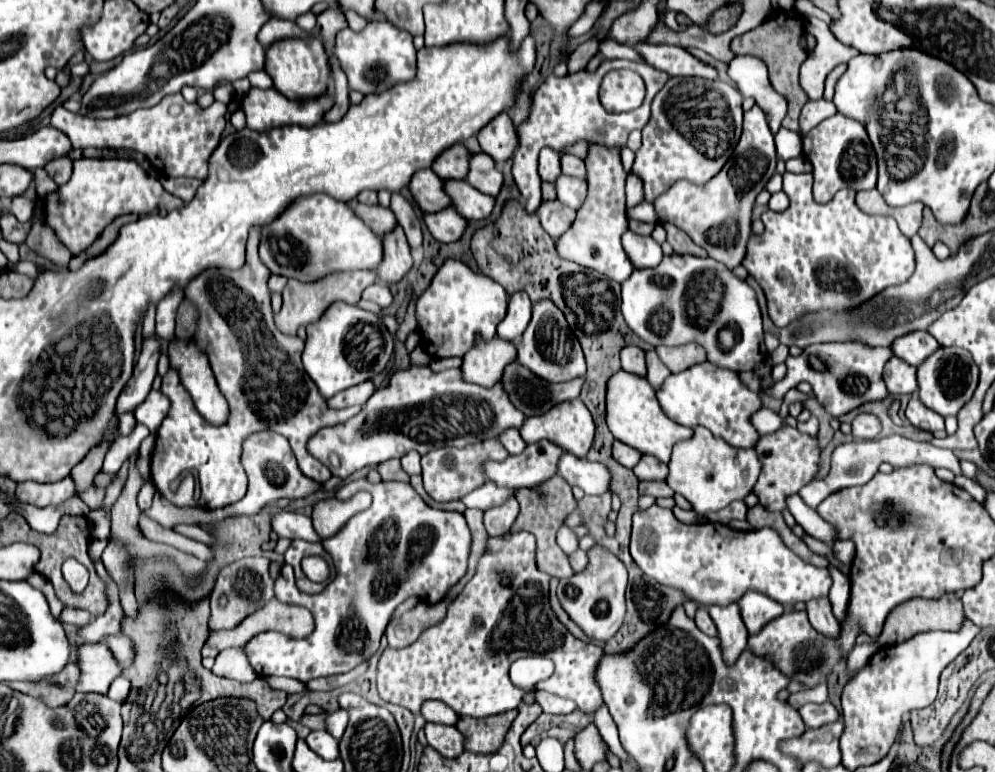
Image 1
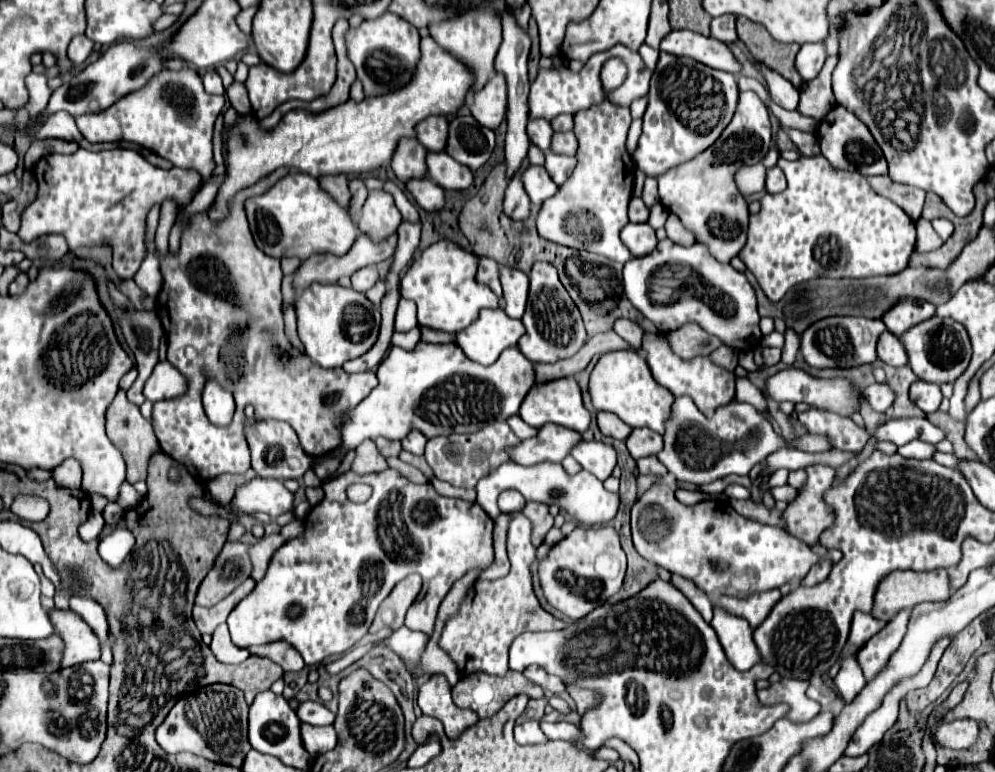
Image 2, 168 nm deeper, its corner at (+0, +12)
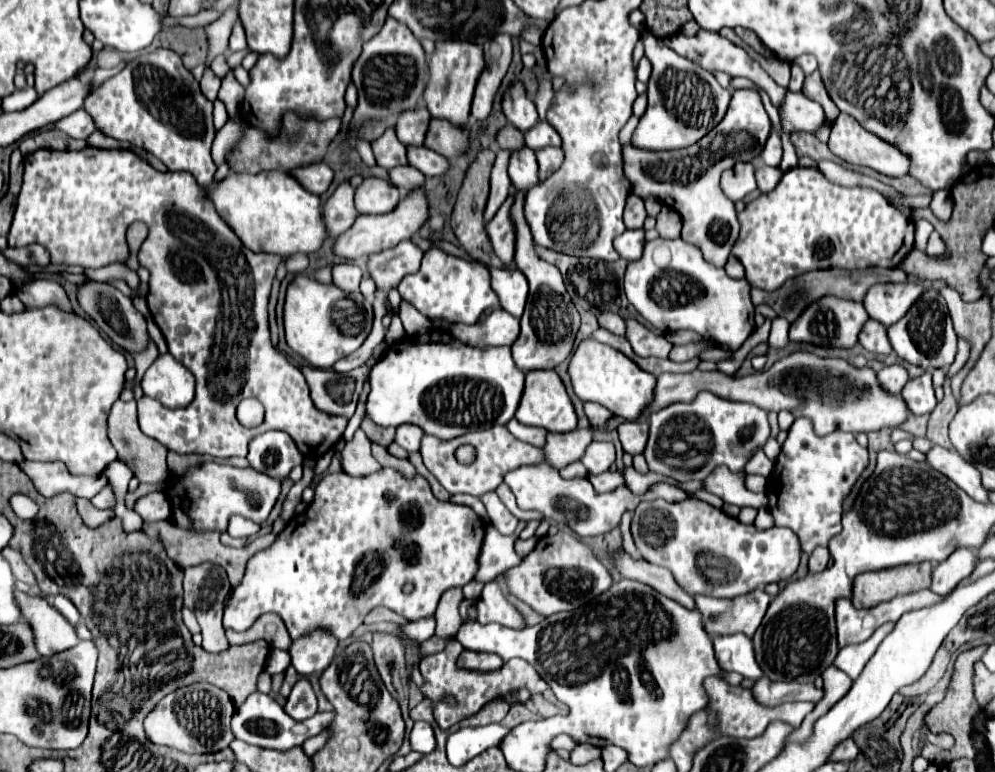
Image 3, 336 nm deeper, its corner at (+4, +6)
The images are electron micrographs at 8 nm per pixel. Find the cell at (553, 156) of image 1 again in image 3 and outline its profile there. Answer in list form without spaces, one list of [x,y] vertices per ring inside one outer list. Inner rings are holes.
[[[514,81],[504,97],[502,97],[502,111],[506,119],[520,131],[528,131],[538,123],[538,113],[534,101],[526,95],[526,87],[520,81]]]

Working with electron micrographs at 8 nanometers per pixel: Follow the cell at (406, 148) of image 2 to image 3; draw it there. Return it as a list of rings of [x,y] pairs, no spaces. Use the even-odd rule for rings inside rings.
[[[386,129],[378,139],[374,139],[372,145],[372,151],[374,151],[374,157],[376,157],[376,163],[384,169],[392,169],[396,165],[408,165],[408,159],[406,159],[406,147],[398,141],[394,129]]]

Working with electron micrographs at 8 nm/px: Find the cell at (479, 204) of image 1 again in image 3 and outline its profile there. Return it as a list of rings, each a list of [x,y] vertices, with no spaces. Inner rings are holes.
[[[406,147],[408,163],[414,165],[418,171],[422,171],[426,177],[438,177],[448,171],[448,159],[442,159],[436,151],[430,151],[428,147]]]

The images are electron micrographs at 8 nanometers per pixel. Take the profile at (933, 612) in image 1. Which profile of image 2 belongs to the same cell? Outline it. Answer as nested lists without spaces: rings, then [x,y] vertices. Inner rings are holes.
[[[936,569],[930,573],[894,571],[878,585],[872,617],[888,623],[902,609],[914,609],[914,605],[918,605],[918,603],[940,603],[940,601],[948,601],[948,599],[950,599],[950,581],[948,581],[946,569]]]

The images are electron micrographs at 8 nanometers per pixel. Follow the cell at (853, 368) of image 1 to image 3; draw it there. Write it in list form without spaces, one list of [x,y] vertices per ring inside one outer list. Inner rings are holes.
[[[824,295],[816,299],[802,315],[790,325],[790,339],[792,341],[808,341],[814,345],[832,345],[832,347],[852,347],[858,341],[858,333],[866,323],[868,315],[862,303],[852,303],[848,299],[838,299],[834,295]]]

